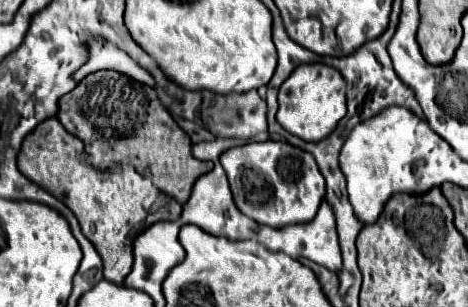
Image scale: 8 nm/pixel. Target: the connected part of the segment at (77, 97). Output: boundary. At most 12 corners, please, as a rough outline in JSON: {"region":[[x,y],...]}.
{"region":[[89,73],[57,119],[93,167],[149,161],[153,185],[185,203],[213,169],[155,89]]}

